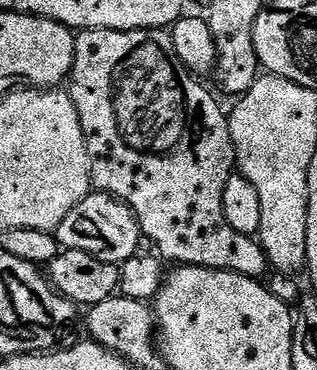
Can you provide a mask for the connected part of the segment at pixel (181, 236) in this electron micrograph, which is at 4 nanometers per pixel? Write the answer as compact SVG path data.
M153 29L151 31L82 31L76 35L76 52L74 53L74 65L72 66L72 74L70 82L67 84L66 90L72 96L74 101L74 109L78 109L78 121L82 125L82 133L84 134L84 148L88 154L88 164L90 165L90 173L92 174L92 186L97 192L113 195L114 198L120 199L125 205L131 209L136 215L136 220L140 222L140 229L145 240L148 239L157 247L161 260L167 261L172 265L183 265L185 267L205 267L206 269L214 269L215 271L233 271L239 275L245 275L251 279L263 280L269 274L268 258L266 253L260 247L259 242L253 236L238 233L238 229L230 229L230 221L226 221L226 213L222 213L222 193L226 193L226 181L230 181L230 177L237 170L236 166L236 150L232 144L232 134L230 133L230 125L228 124L228 115L226 111L220 108L220 103L203 87L201 80L188 70L186 64L178 57L178 53L172 44L171 34L164 29Z

